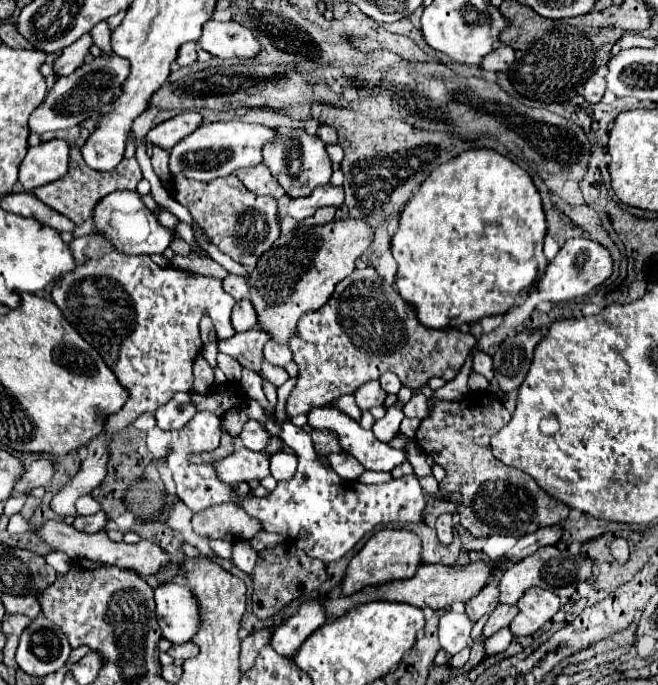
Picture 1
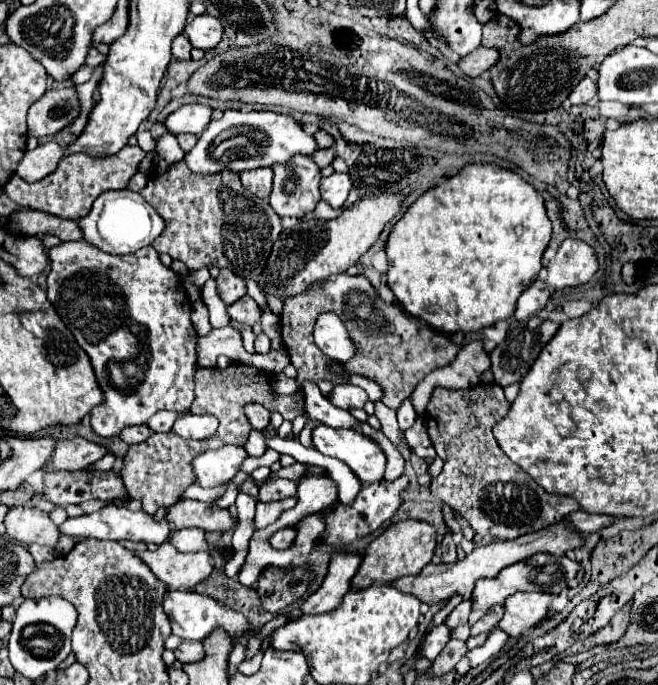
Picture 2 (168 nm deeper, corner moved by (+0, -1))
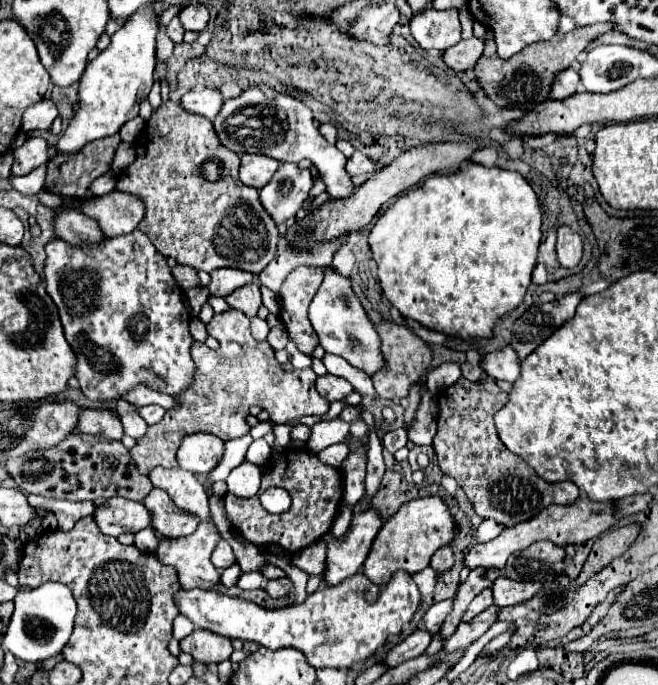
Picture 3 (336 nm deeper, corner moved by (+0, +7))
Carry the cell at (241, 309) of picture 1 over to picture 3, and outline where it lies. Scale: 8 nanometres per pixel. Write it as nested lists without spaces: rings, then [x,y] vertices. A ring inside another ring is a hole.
[[[258,284],[242,286],[240,290],[234,290],[234,292],[226,298],[226,302],[228,302],[232,308],[244,312],[248,318],[254,318],[256,312],[258,312],[258,308],[262,306],[260,286],[258,286]]]

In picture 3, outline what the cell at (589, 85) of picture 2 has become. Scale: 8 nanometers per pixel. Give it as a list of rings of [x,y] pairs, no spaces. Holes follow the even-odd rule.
[[[568,68],[564,70],[564,74],[558,74],[556,82],[552,84],[552,98],[556,100],[564,100],[572,94],[578,92],[578,84],[580,84],[580,74],[576,68]]]

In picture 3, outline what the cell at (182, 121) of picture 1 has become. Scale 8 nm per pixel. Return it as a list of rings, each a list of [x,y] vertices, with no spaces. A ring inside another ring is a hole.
[[[206,88],[206,90],[200,90],[200,92],[188,92],[188,94],[184,94],[182,100],[180,100],[180,104],[182,104],[182,108],[186,112],[198,114],[198,116],[204,116],[204,118],[212,120],[220,112],[222,96],[214,88]]]

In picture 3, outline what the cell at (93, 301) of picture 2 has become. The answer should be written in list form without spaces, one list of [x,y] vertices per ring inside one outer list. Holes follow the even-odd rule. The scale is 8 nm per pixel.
[[[134,230],[132,234],[104,238],[102,242],[84,246],[72,246],[54,238],[46,244],[44,280],[46,292],[58,306],[68,344],[76,350],[76,378],[88,400],[114,404],[140,384],[168,396],[180,396],[192,386],[196,366],[190,358],[194,344],[188,330],[190,312],[186,310],[184,294],[176,286],[166,258],[158,254],[144,232]]]

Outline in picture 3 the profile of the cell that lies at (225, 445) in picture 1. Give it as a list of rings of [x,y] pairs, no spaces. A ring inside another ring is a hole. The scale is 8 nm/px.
[[[230,308],[226,314],[214,314],[208,322],[208,334],[220,340],[218,350],[210,350],[202,342],[192,344],[192,360],[196,362],[194,384],[180,396],[184,406],[178,414],[166,414],[160,424],[148,426],[148,432],[136,440],[130,456],[140,474],[148,476],[156,466],[174,468],[176,450],[184,436],[194,432],[208,432],[222,440],[232,440],[250,432],[246,416],[250,406],[266,408],[274,422],[284,424],[300,416],[324,416],[328,402],[316,394],[316,374],[312,368],[286,372],[274,358],[274,350],[268,342],[256,342],[250,334],[250,320],[238,310]]]

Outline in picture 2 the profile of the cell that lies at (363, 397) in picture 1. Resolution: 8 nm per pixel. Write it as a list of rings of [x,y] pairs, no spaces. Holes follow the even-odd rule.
[[[338,384],[328,394],[328,402],[334,404],[336,408],[344,408],[344,410],[362,408],[366,404],[366,400],[368,400],[368,394],[362,388],[352,386],[352,384]]]

